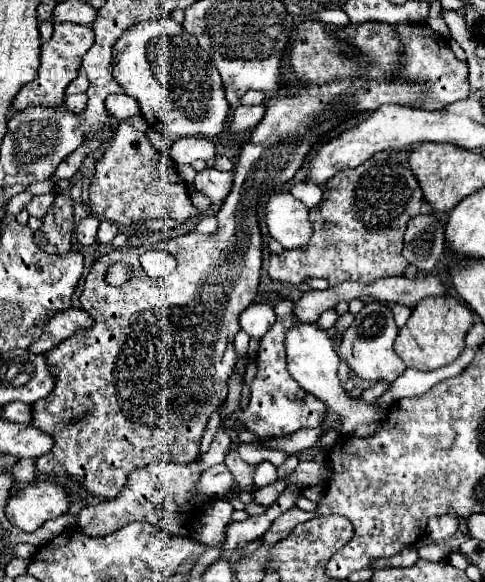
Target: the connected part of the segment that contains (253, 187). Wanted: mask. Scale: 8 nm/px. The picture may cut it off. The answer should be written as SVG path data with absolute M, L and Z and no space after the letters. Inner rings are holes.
M304 19L298 23L298 35L296 35L296 41L294 41L294 47L290 51L290 57L292 57L292 67L294 71L298 73L298 77L302 77L302 81L308 83L308 87L300 93L294 93L294 95L288 95L288 97L276 97L276 99L270 99L268 105L266 105L266 115L264 119L258 123L258 127L252 131L252 137L250 141L242 147L238 159L236 159L236 165L234 165L234 187L228 195L228 199L224 199L216 219L218 219L218 229L212 233L212 235L202 235L198 231L190 231L186 235L178 235L178 237L172 237L172 239L166 239L166 241L160 241L158 247L168 251L170 255L176 257L178 261L178 267L174 269L174 273L170 277L164 277L164 279L150 279L146 277L146 273L140 273L140 261L138 257L148 251L146 245L140 245L140 247L128 247L128 249L112 249L108 253L104 253L102 257L98 257L90 269L90 273L86 275L86 281L84 281L84 291L80 295L80 305L82 309L94 319L94 325L88 327L88 329L80 329L76 331L76 335L64 339L62 343L58 343L52 351L46 353L46 361L48 361L48 369L50 373L54 375L56 379L56 385L52 389L52 393L46 397L46 399L40 399L32 405L32 423L36 429L52 435L54 439L54 447L38 457L34 463L36 463L36 473L38 475L56 475L56 477L70 477L74 481L78 481L90 495L98 497L98 499L112 499L116 497L122 487L126 485L126 479L130 475L130 471L138 469L138 467L146 467L150 465L152 461L176 461L180 465L190 465L198 459L198 451L200 451L200 439L206 431L206 425L208 425L208 419L214 411L220 409L220 405L224 403L226 395L228 395L228 375L234 371L234 365L236 365L236 353L234 353L234 337L236 333L240 331L240 325L238 325L238 315L240 311L244 311L256 297L258 293L258 285L260 285L260 269L262 269L262 233L260 233L260 223L258 223L258 205L260 205L260 191L262 189L276 189L276 187L282 187L284 183L288 183L296 171L300 169L306 153L310 151L310 147L328 131L332 129L332 107L336 113L358 113L358 111L368 111L368 109L374 109L374 107L380 107L384 103L416 103L416 99L420 97L420 87L408 87L402 79L392 79L392 63L396 63L396 47L400 47L400 43L396 43L396 35L392 35L392 25L384 25L384 23L360 23L360 25L348 25L348 27L334 27L334 25L326 25L326 23L320 23L320 21L314 21L314 19ZM336 31L338 39L348 39L348 43L356 43L356 47L360 47L360 51L368 51L368 55L372 55L372 61L376 63L376 81L374 79L364 79L364 75L352 75L348 77L348 63L340 63L340 59L336 59L336 51L332 47L332 37L330 33ZM116 261L124 261L124 263L130 263L134 273L132 273L132 279L124 285L124 287L112 287L104 281L104 275L106 275L106 269L110 263L116 263Z

